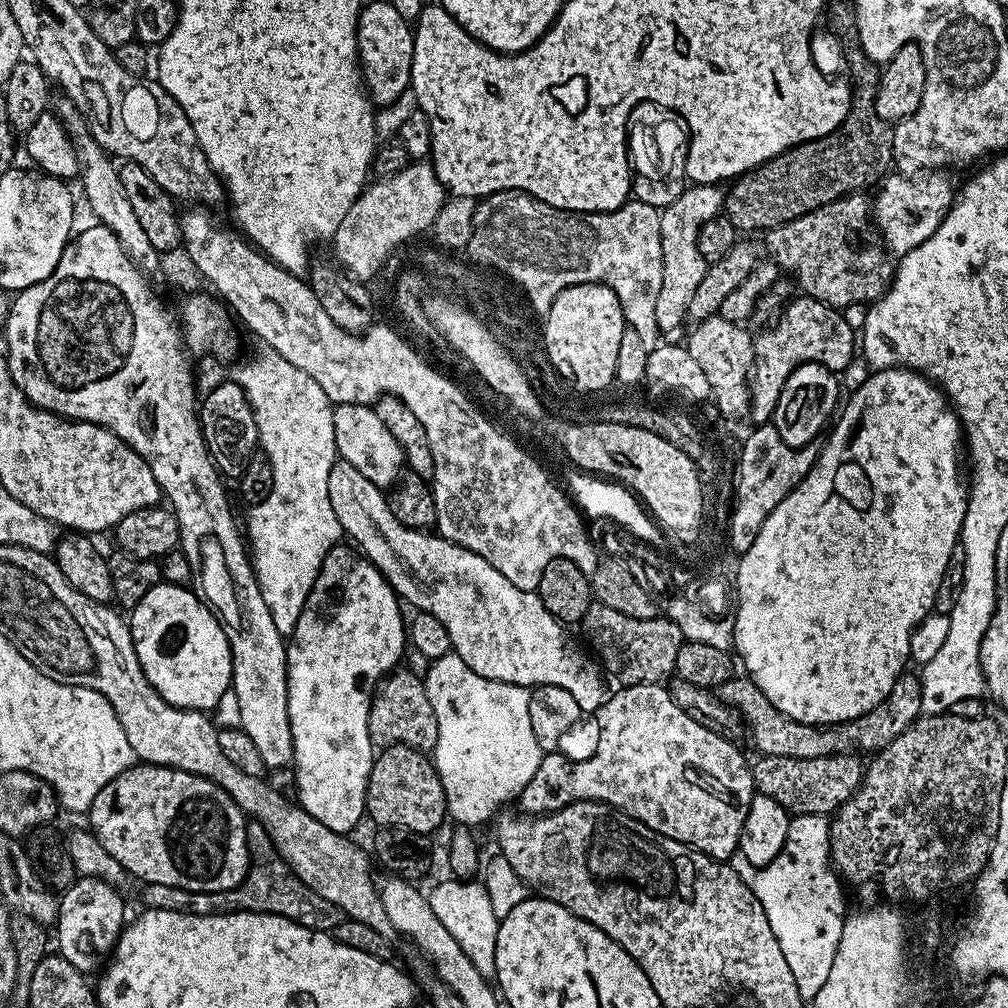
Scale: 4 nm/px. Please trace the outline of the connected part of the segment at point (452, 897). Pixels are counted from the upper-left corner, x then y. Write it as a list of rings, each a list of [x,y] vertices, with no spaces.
[[[448,878],[445,884],[427,893],[428,904],[438,914],[438,922],[454,936],[454,942],[462,948],[466,958],[474,964],[485,978],[496,974],[496,939],[500,920],[490,906],[490,894],[486,894],[483,883],[467,882],[462,879]]]

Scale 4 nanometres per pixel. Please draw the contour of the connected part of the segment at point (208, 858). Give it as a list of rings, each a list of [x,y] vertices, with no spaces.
[[[143,762],[133,763],[118,778],[114,778],[94,798],[92,807],[86,813],[86,819],[89,820],[90,831],[93,836],[102,842],[102,846],[124,867],[129,877],[140,879],[144,884],[161,884],[162,886],[174,886],[187,892],[225,892],[231,888],[237,888],[248,874],[250,867],[250,853],[248,851],[248,829],[246,827],[246,817],[240,811],[240,807],[233,802],[226,793],[220,789],[214,782],[210,782],[201,776],[195,776],[192,772],[183,772],[177,768],[169,768],[163,764],[145,764]]]

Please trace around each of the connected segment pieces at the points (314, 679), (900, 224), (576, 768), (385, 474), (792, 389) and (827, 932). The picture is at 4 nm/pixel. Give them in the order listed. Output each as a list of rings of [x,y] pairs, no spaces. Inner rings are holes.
[[[333,547],[332,551],[324,557],[324,562],[320,566],[320,573],[316,575],[316,581],[308,595],[307,607],[305,607],[303,614],[300,615],[300,620],[287,641],[286,651],[288,654],[288,721],[292,731],[292,764],[294,769],[296,768],[296,784],[300,787],[298,803],[314,819],[322,822],[322,826],[330,826],[330,830],[348,834],[351,833],[351,828],[360,819],[365,819],[366,816],[364,799],[368,789],[368,775],[372,769],[374,759],[374,746],[370,742],[370,734],[368,733],[368,708],[372,705],[372,694],[376,691],[377,684],[399,665],[396,663],[404,656],[404,648],[406,649],[406,616],[400,613],[400,600],[396,597],[397,589],[393,587],[388,577],[363,555],[357,554],[355,556],[350,549],[340,547]]]
[[[933,170],[927,174],[909,178],[903,174],[889,174],[884,177],[880,193],[874,196],[874,223],[893,257],[906,255],[911,248],[922,246],[934,230],[944,221],[944,215],[952,209],[954,188],[949,173]]]
[[[660,682],[629,684],[621,687],[621,692],[616,692],[613,696],[611,693],[605,699],[604,705],[594,714],[594,720],[597,720],[596,740],[585,742],[584,748],[588,753],[581,760],[567,760],[560,750],[547,753],[541,759],[534,778],[530,778],[531,784],[540,784],[540,788],[536,788],[536,800],[540,800],[540,804],[532,804],[529,816],[535,818],[549,812],[557,812],[567,804],[595,800],[610,805],[617,812],[633,816],[650,830],[687,844],[703,856],[724,862],[737,855],[750,802],[742,802],[738,790],[726,786],[724,776],[720,778],[718,774],[710,774],[702,766],[712,766],[710,762],[714,760],[708,760],[708,756],[718,756],[718,762],[722,762],[722,766],[726,762],[726,766],[734,766],[730,768],[730,772],[738,768],[736,774],[740,774],[740,763],[746,759],[745,753],[739,752],[717,729],[694,722],[694,718],[686,714],[683,706],[679,703],[676,705],[675,698],[663,688],[664,686]]]
[[[366,404],[335,405],[332,409],[332,425],[339,459],[341,456],[351,471],[360,472],[380,489],[387,489],[394,480],[392,468],[403,465],[405,458],[394,434],[390,434],[390,430],[382,426],[382,418],[378,418],[375,407]]]
[[[799,364],[790,374],[790,378],[786,378],[771,423],[775,424],[780,439],[789,449],[804,448],[820,431],[823,433],[829,427],[841,403],[840,396],[842,400],[841,381],[837,373],[831,372],[829,368],[823,368],[821,364]],[[832,411],[834,411],[833,416]],[[828,419],[830,419],[829,424]]]
[[[792,816],[788,821],[786,842],[777,855],[782,870],[778,870],[776,874],[756,876],[754,886],[748,887],[758,898],[770,922],[770,930],[774,930],[774,938],[778,938],[778,946],[782,946],[782,958],[786,958],[786,966],[790,966],[790,974],[794,974],[794,982],[798,982],[798,994],[806,1002],[815,998],[818,990],[822,990],[822,985],[830,975],[830,966],[834,966],[846,915],[844,892],[840,889],[842,880],[834,871],[834,865],[830,859],[829,827],[828,816]]]

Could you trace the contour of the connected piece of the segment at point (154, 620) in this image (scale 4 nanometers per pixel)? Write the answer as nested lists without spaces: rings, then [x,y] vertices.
[[[167,582],[153,586],[130,609],[132,641],[140,669],[167,704],[173,704],[175,708],[212,710],[232,683],[232,651],[223,623],[190,589]]]

